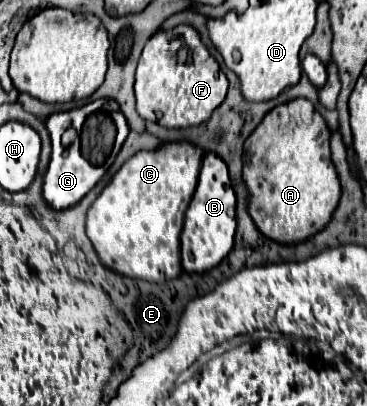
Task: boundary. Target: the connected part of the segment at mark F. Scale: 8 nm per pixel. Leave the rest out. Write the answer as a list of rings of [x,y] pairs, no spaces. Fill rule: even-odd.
[[[181,25],[173,31],[157,31],[149,39],[139,59],[135,81],[137,111],[143,119],[169,129],[199,125],[225,101],[225,95],[227,79],[195,29]]]

